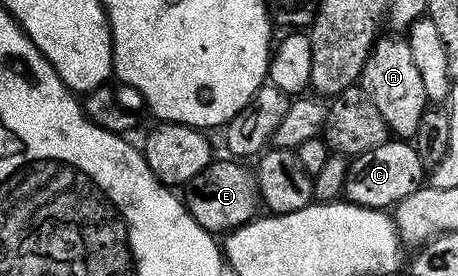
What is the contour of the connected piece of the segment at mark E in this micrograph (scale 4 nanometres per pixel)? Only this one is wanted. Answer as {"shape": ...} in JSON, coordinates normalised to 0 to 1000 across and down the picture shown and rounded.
{"shape":[[[504,569],[485,572],[472,572],[443,616],[443,630],[430,649],[434,681],[404,721],[408,768],[430,801],[430,815],[439,815],[472,859],[546,808],[570,764],[555,630],[546,616],[537,620],[528,587]]]}

